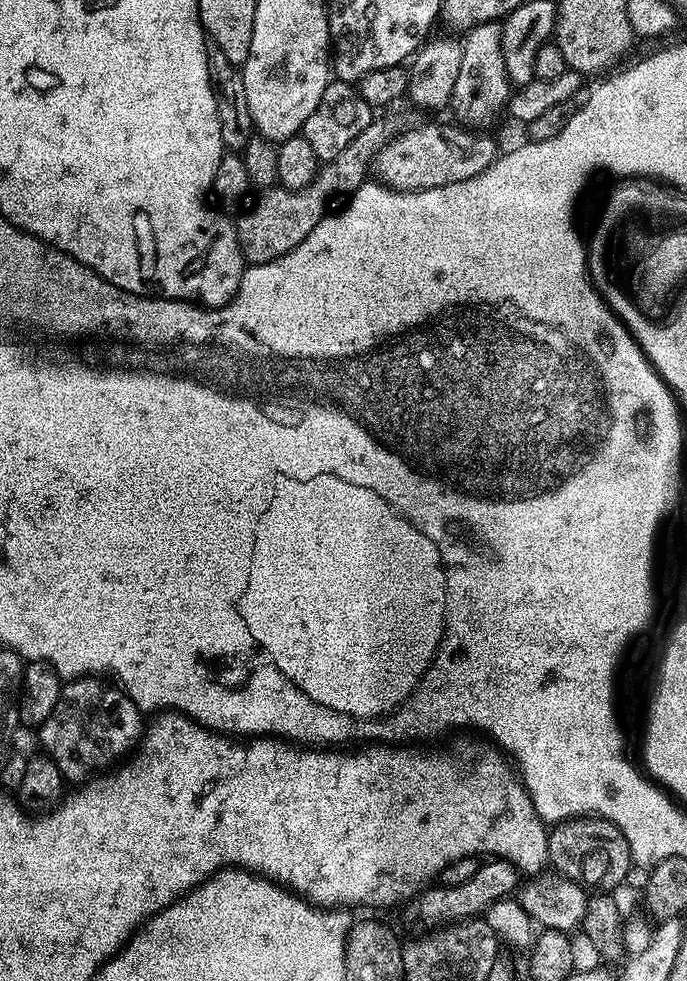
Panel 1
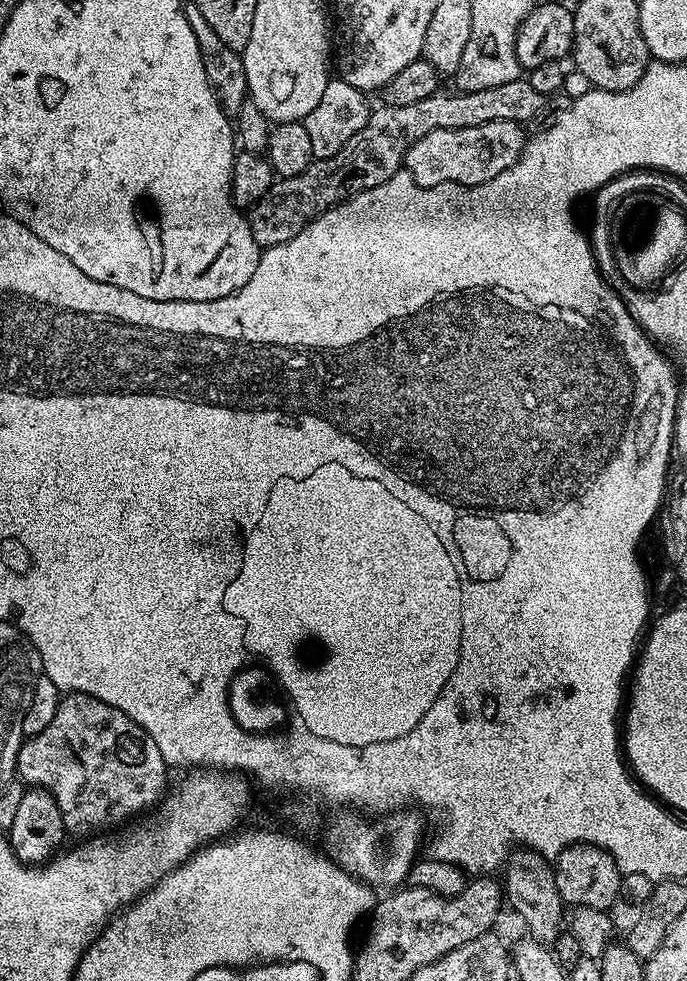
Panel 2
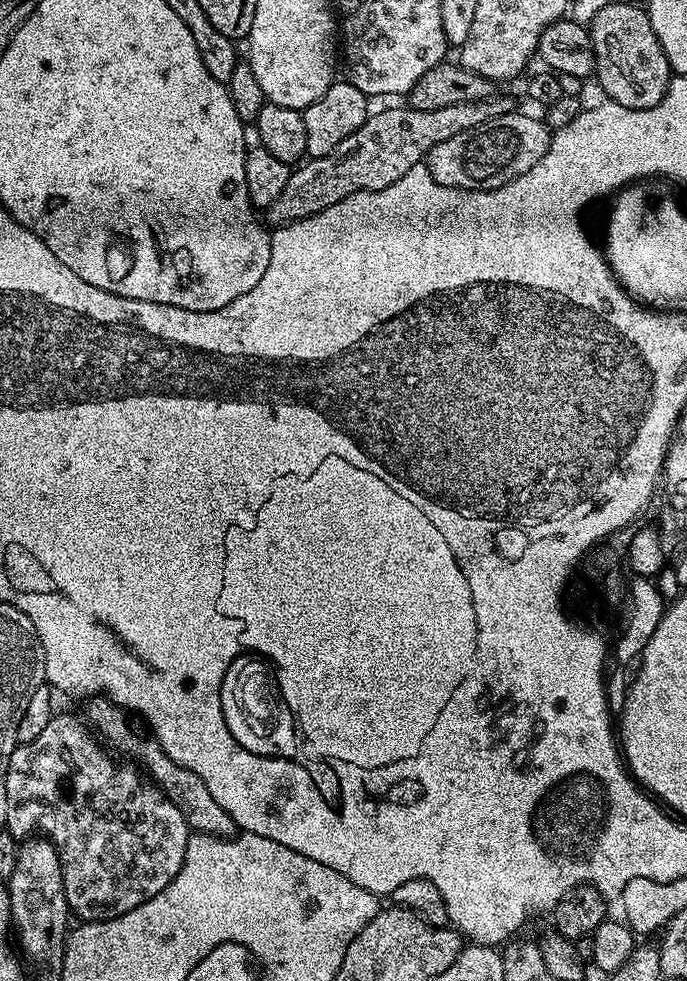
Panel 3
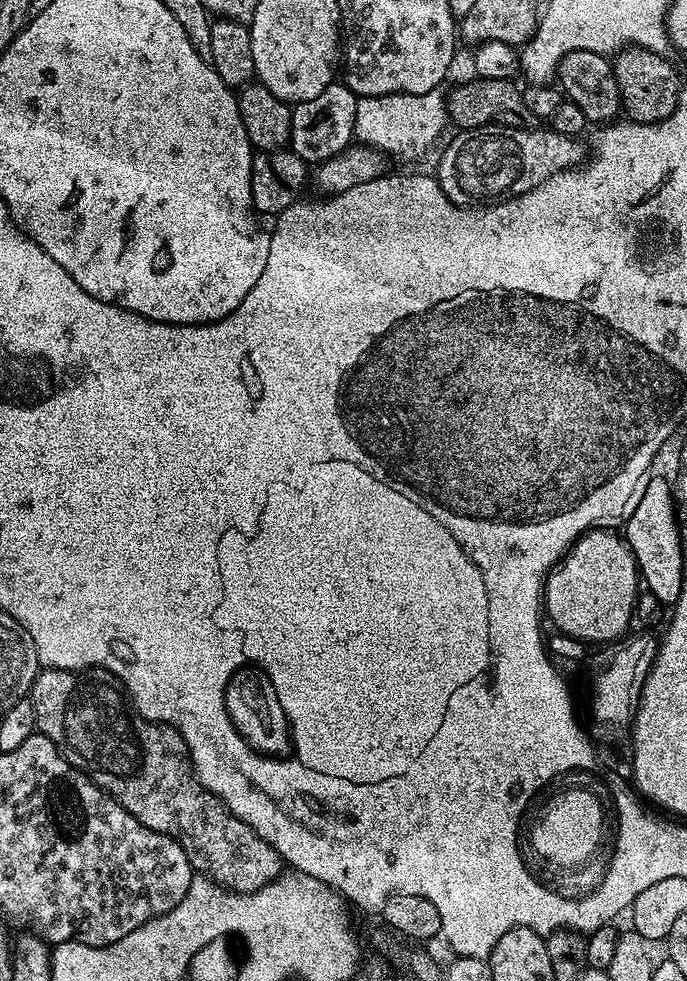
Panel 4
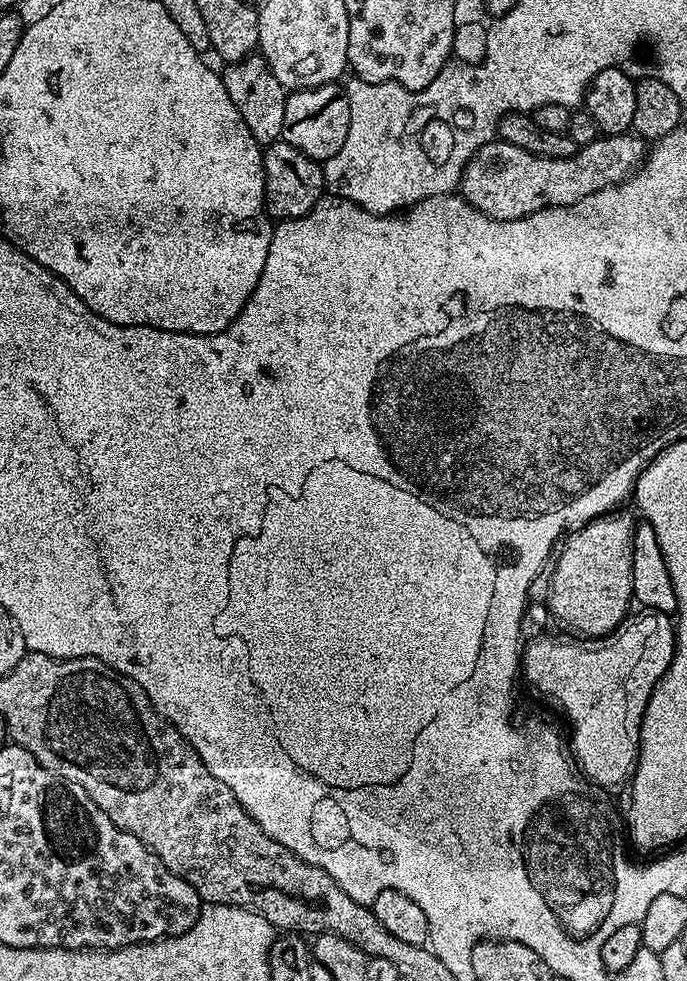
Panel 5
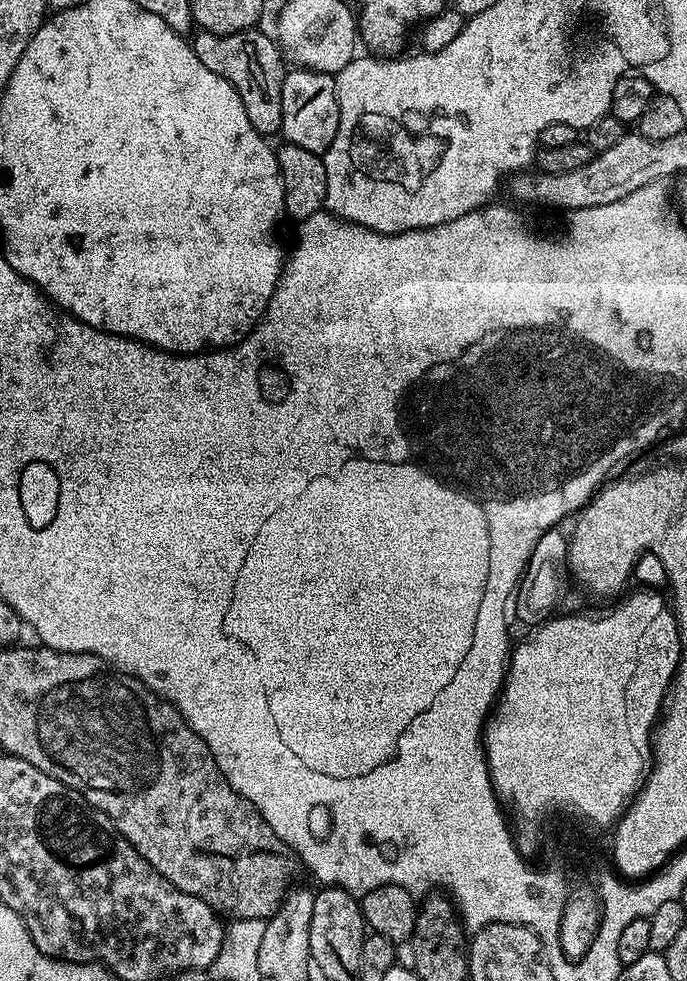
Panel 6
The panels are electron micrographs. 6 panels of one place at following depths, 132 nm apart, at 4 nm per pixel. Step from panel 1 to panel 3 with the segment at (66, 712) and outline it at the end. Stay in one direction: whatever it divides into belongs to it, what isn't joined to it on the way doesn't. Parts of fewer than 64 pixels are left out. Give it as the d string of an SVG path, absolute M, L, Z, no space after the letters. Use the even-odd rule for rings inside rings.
M53 715L52 720L46 722L46 730L42 730L42 734L38 734L38 738L34 738L28 744L20 744L16 747L14 754L10 758L10 766L6 770L6 802L8 803L9 809L11 809L8 813L6 828L16 838L28 838L33 834L40 833L52 841L52 845L56 848L56 853L62 866L64 896L68 899L69 913L73 917L81 916L79 918L81 921L91 922L94 920L118 918L130 910L142 906L142 902L154 898L164 890L175 876L179 874L180 867L184 864L190 829L188 821L185 820L183 814L178 810L178 806L174 806L174 802L170 802L167 796L155 784L145 779L139 771L136 773L132 768L119 768L104 753L103 746L105 747L105 745L97 739L93 729L85 721L84 724L76 716Z

